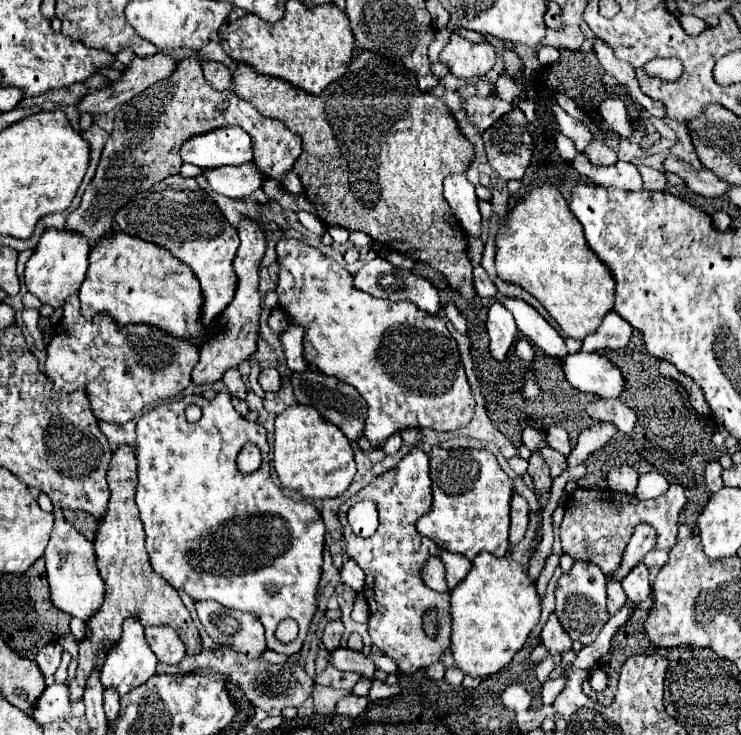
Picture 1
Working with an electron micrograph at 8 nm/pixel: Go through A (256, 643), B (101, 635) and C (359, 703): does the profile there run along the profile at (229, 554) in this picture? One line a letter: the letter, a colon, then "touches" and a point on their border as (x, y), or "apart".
A: touches (240, 610)
B: touches (144, 529)
C: apart

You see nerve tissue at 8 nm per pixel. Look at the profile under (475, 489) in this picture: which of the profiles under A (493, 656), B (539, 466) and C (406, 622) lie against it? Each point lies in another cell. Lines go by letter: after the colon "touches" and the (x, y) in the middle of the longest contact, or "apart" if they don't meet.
A: touches (489, 553)
B: apart
C: touches (429, 511)

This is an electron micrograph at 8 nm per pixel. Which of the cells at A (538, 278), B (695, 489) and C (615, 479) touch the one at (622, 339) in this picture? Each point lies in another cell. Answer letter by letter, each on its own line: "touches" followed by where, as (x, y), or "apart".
A: touches (598, 325)
B: touches (620, 347)
C: apart

